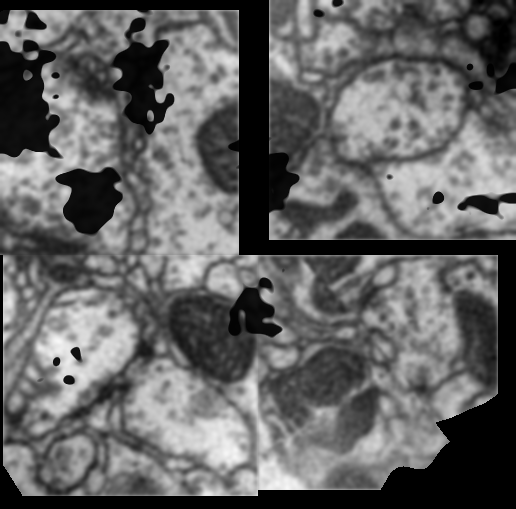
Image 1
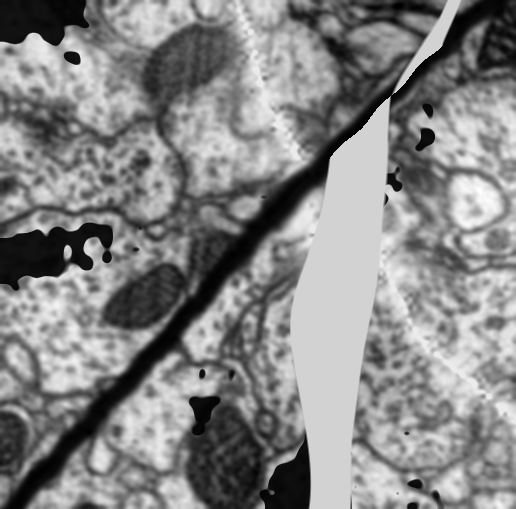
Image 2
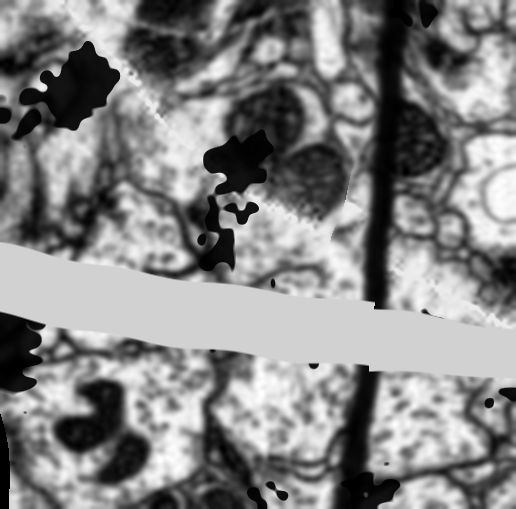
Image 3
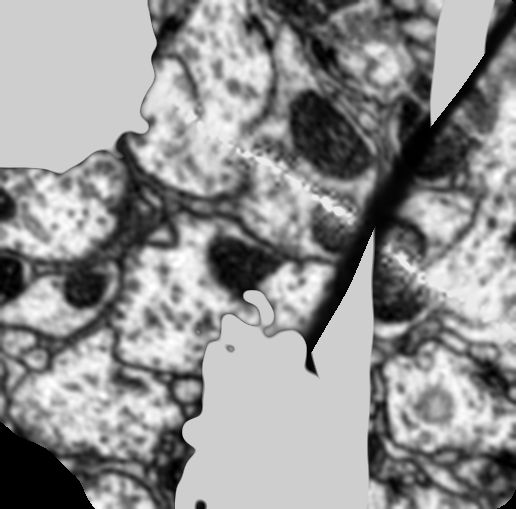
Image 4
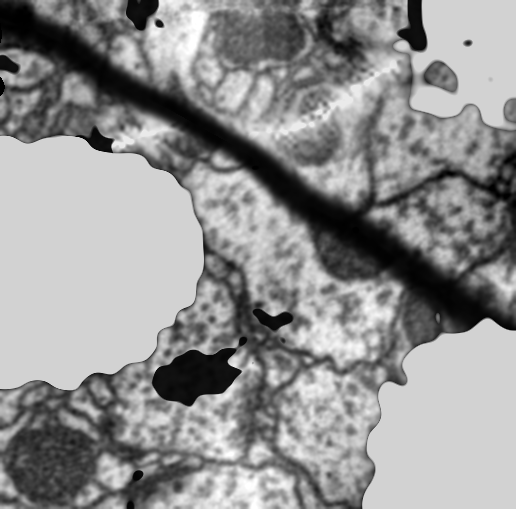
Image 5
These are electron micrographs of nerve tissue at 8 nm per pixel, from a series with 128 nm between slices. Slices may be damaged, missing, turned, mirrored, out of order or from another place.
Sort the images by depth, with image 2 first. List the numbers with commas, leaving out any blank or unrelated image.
2, 5, 1, 4, 3

